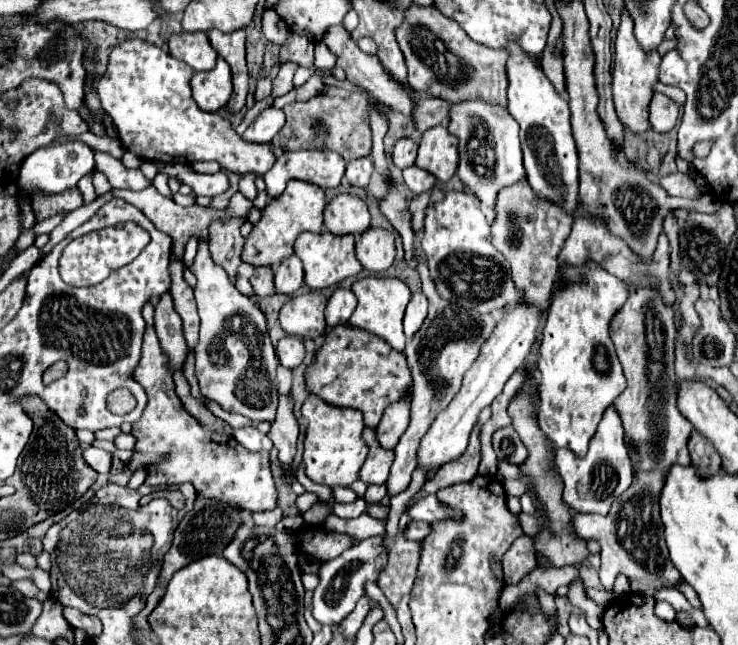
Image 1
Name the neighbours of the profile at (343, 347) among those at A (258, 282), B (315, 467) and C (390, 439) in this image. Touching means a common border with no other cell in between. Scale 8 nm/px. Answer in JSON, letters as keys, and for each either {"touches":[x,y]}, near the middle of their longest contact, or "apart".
{"A":"apart","B":{"touches":[340,406]},"C":{"touches":[390,404]}}

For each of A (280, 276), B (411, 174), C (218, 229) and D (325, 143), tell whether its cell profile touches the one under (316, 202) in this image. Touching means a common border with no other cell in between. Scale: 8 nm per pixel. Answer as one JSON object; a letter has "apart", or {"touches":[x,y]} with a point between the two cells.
{"A":{"touches":[282,260]},"B":"apart","C":{"touches":[240,250]},"D":"apart"}

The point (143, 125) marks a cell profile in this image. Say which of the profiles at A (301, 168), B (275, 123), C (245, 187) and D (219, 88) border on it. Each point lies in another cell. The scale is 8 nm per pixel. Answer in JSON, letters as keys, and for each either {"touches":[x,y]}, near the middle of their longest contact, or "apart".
{"A":{"touches":[271,167]},"B":{"touches":[254,142]},"C":{"touches":[251,171]},"D":{"touches":[195,100]}}

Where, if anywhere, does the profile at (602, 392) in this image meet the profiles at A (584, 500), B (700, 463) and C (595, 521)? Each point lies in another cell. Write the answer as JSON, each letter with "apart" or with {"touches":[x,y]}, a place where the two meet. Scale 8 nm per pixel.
{"A":{"touches":[589,439]},"B":"apart","C":{"touches":[614,345]}}

